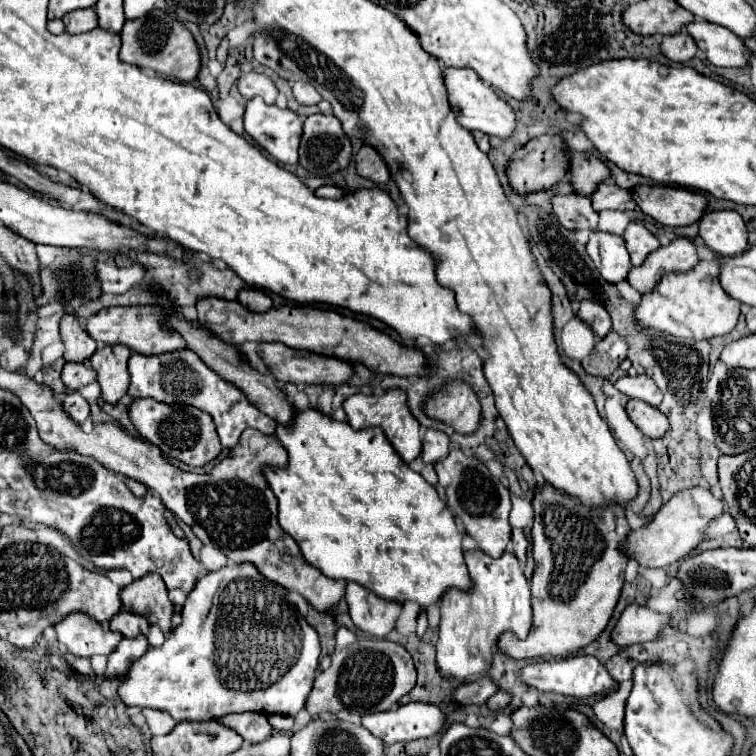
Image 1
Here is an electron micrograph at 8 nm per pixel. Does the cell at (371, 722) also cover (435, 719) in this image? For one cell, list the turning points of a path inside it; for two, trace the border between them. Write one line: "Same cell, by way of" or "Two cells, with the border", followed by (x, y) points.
Same cell, by way of (403, 718)

